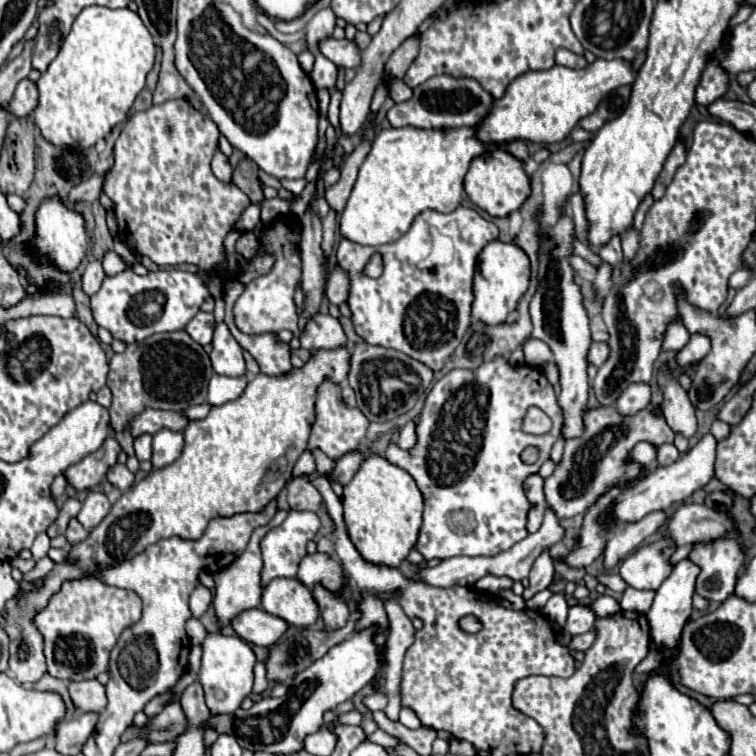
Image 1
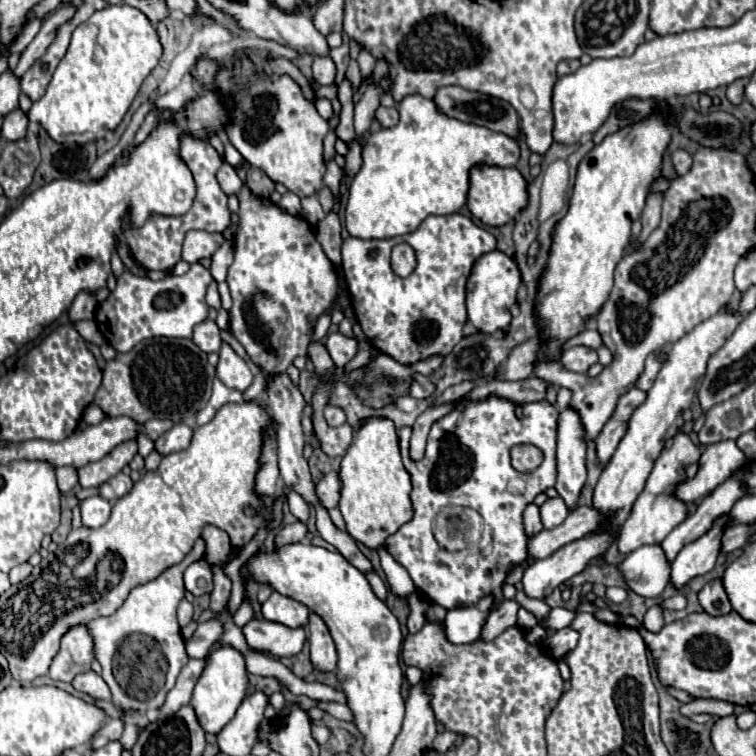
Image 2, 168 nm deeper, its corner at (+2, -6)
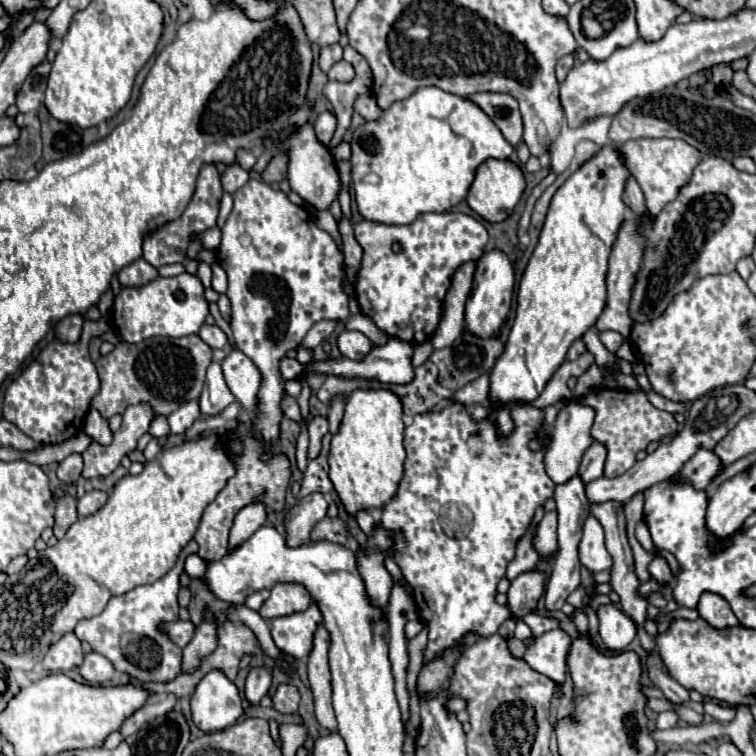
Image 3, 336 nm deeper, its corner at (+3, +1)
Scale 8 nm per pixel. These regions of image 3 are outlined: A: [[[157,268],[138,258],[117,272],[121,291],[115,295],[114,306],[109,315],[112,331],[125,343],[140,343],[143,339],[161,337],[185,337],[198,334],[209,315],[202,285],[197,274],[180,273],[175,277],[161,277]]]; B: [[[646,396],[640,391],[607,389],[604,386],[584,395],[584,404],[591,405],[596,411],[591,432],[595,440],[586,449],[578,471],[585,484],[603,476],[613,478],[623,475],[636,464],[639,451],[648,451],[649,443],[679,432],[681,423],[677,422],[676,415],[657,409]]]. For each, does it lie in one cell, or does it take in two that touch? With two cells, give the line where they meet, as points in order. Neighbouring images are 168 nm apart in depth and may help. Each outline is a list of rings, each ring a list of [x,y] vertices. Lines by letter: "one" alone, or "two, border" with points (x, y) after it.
A: two, border (159, 276), (153, 277), (144, 284), (122, 286)
B: two, border (594, 440), (601, 442), (607, 450), (603, 464), (603, 475)

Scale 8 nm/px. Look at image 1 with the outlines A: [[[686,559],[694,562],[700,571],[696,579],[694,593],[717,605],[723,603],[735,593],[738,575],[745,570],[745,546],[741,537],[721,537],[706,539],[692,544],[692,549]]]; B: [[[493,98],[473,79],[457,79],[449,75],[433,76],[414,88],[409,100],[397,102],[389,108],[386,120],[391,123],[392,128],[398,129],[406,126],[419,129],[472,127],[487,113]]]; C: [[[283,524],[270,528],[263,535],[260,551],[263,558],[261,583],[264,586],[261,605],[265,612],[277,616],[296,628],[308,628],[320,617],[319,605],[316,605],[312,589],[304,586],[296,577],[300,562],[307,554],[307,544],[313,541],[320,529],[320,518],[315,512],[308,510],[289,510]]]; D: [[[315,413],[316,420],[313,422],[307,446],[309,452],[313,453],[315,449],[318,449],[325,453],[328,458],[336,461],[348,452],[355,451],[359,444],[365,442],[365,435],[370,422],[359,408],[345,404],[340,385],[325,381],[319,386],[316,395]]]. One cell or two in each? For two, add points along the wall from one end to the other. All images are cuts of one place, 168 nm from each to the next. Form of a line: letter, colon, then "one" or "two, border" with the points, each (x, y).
A: one
B: one
C: two, border (295, 577), (275, 577), (264, 587)
D: one

